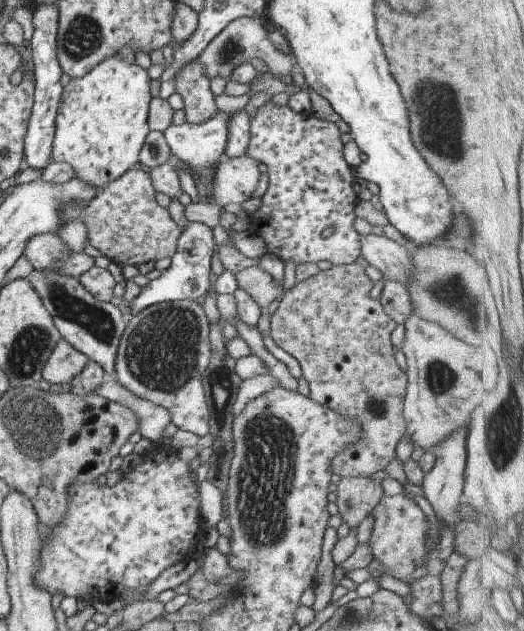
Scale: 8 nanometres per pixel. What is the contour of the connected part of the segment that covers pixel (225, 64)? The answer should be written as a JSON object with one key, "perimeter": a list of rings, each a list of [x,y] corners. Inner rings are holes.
{"perimeter":[[[236,19],[232,23],[228,23],[218,35],[214,36],[214,39],[204,47],[198,56],[198,63],[202,65],[202,71],[206,75],[207,79],[224,79],[228,82],[230,79],[230,71],[236,67],[236,65],[246,64],[248,59],[252,57],[259,57],[264,61],[266,69],[276,76],[289,75],[294,69],[293,57],[290,54],[284,54],[275,46],[272,46],[270,39],[268,39],[268,31],[264,29],[262,21],[260,19]]]}

